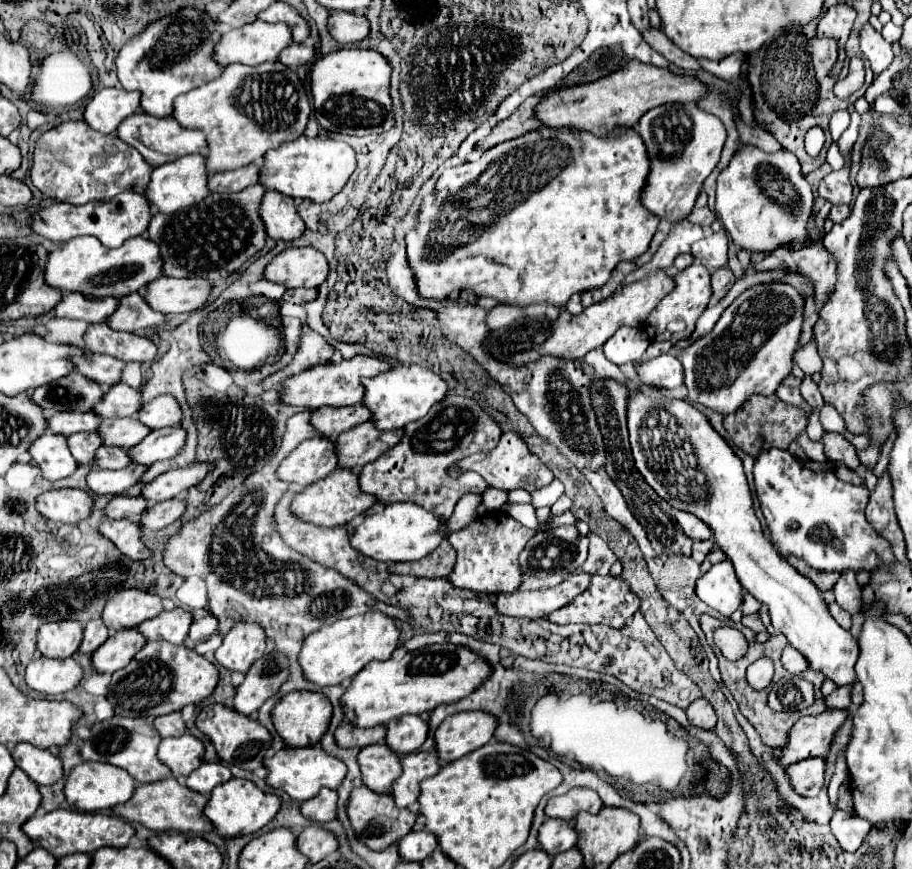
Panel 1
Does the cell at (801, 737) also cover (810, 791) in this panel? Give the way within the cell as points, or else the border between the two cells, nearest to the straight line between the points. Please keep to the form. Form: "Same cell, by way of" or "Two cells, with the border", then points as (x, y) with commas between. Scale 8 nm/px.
Two cells, with the border (786, 768), (789, 765), (804, 761), (805, 759), (821, 757), (825, 758)

